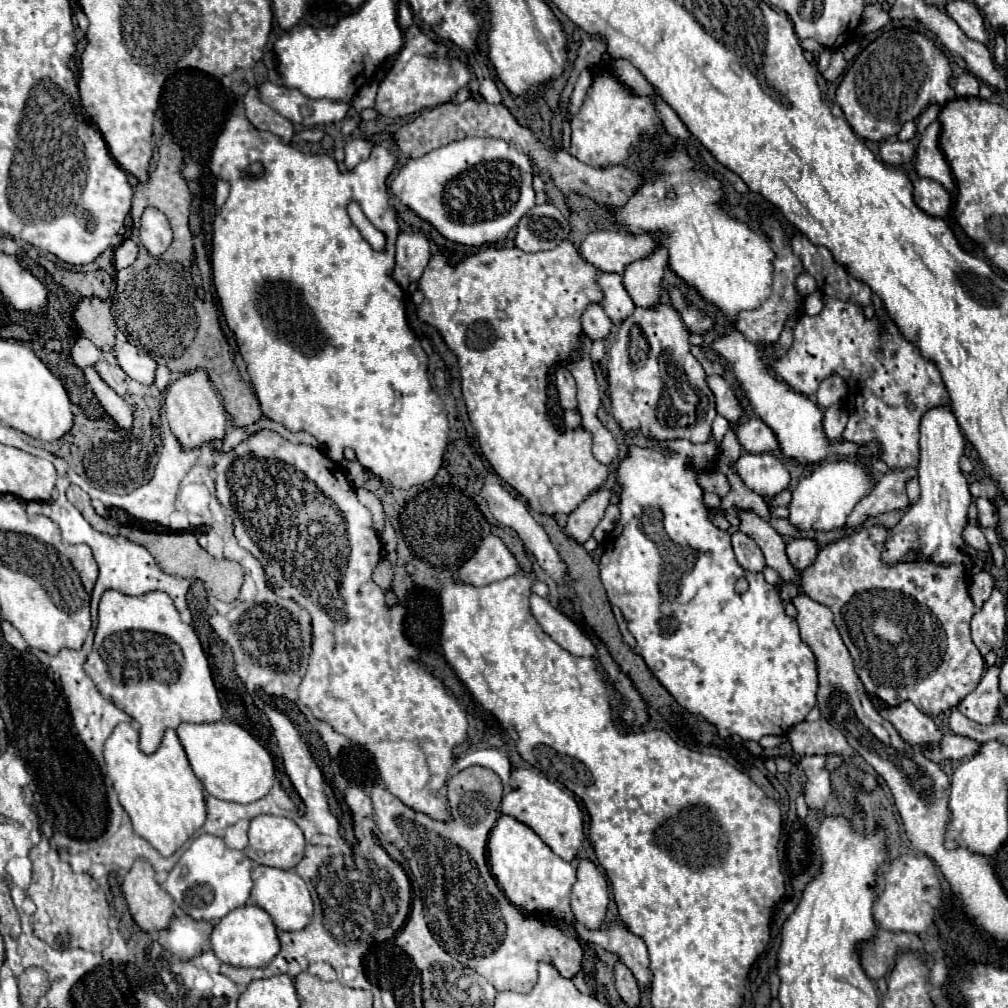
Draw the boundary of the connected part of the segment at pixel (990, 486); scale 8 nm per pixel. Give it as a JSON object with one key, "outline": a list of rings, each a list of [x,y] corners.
{"outline":[[[984,480],[984,482],[972,484],[972,496],[974,496],[974,500],[976,498],[988,498],[988,500],[996,502],[996,492],[998,492],[998,488],[996,488],[996,484],[992,480]]]}

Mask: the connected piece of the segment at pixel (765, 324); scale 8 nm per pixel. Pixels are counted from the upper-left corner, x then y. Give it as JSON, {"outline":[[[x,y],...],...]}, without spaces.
{"outline":[[[764,216],[762,218],[762,232],[770,238],[770,248],[774,250],[776,258],[774,258],[774,284],[772,284],[772,296],[756,310],[742,310],[738,314],[738,318],[734,320],[734,328],[744,334],[744,338],[752,344],[758,346],[768,346],[772,342],[776,342],[776,338],[780,336],[780,332],[784,330],[788,318],[796,312],[802,312],[802,294],[796,290],[796,278],[804,272],[802,260],[798,260],[798,256],[794,256],[792,248],[790,248],[790,238],[786,236],[782,224],[774,218],[774,216]]]}

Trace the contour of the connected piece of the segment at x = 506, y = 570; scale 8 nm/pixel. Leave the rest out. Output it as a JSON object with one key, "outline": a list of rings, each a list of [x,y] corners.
{"outline":[[[486,536],[474,556],[456,572],[468,584],[484,586],[518,572],[518,562],[498,536]]]}

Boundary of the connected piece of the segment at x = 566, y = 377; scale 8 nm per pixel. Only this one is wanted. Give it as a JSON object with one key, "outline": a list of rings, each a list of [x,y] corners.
{"outline":[[[562,366],[556,368],[556,388],[562,408],[576,408],[576,382],[572,374]]]}

